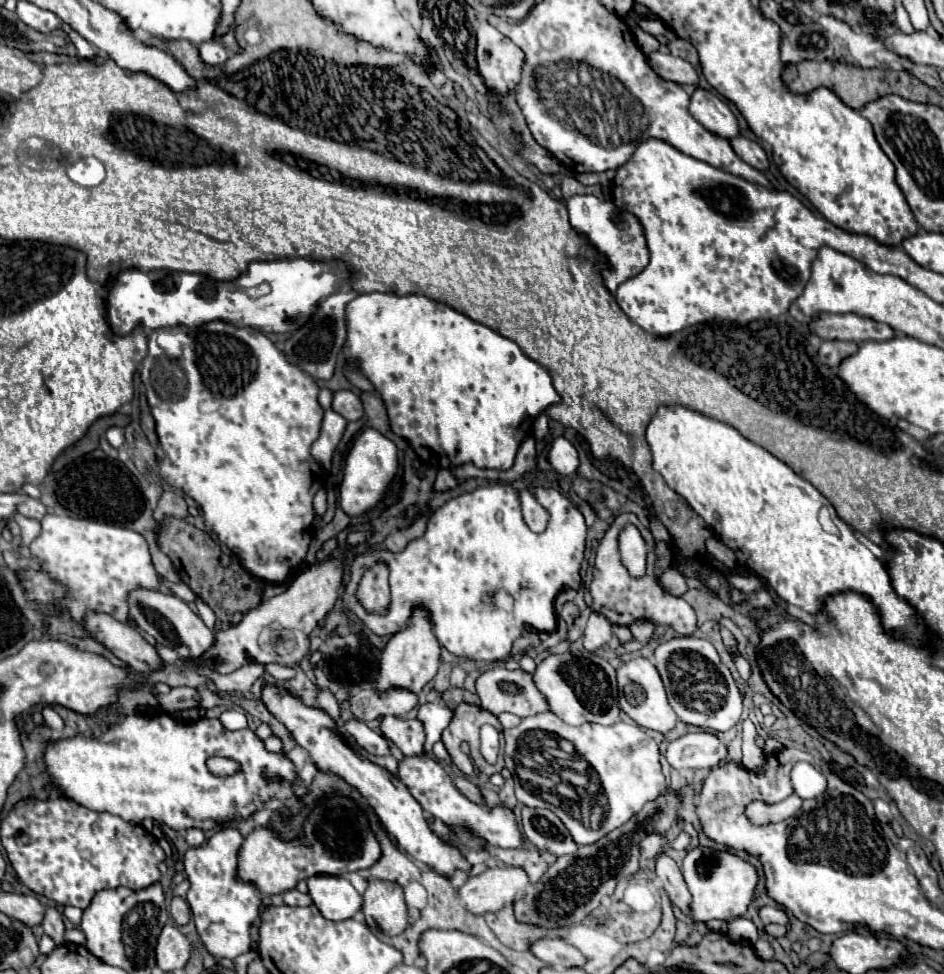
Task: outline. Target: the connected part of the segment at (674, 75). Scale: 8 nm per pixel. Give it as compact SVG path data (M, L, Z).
M656 50L656 52L648 54L648 62L650 62L652 70L664 80L670 80L676 84L698 84L696 68L684 58L676 58L672 54L662 54Z

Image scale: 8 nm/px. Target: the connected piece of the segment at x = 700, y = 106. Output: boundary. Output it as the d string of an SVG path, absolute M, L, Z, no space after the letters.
M697 87L690 100L690 114L712 134L720 138L736 138L740 134L740 126L730 106L714 96L708 90Z

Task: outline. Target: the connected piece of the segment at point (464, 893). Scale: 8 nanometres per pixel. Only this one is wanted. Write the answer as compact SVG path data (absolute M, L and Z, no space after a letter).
M492 868L486 870L484 874L470 876L468 882L458 888L458 900L472 914L488 914L488 912L498 912L500 908L512 904L512 900L522 898L526 888L528 888L528 876L522 868Z

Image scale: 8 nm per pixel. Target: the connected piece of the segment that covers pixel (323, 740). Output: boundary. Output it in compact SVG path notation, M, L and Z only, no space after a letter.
M266 686L262 692L262 700L268 706L268 710L290 730L294 740L310 754L312 762L320 770L330 770L330 772L342 776L348 784L352 784L368 800L368 804L374 808L380 822L388 830L388 834L396 840L396 844L406 854L410 854L414 860L418 860L426 866L432 866L438 874L442 874L446 878L452 878L456 870L462 870L462 872L472 870L472 864L460 854L460 850L456 846L448 844L446 840L442 840L434 834L424 810L414 800L414 796L408 792L408 788L404 788L404 784L396 776L392 776L388 770L358 756L338 734L336 724L328 714L324 714L318 708L306 706L300 698L290 696L288 690L276 688L276 686Z

